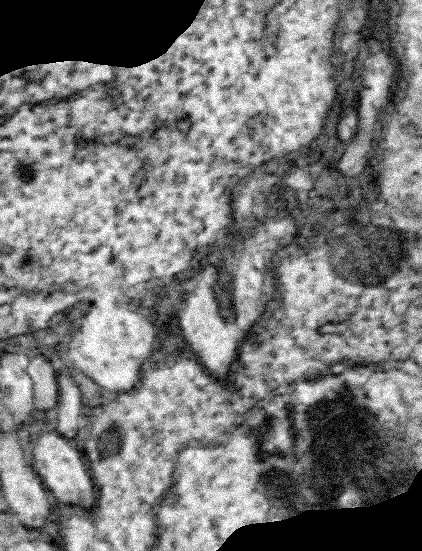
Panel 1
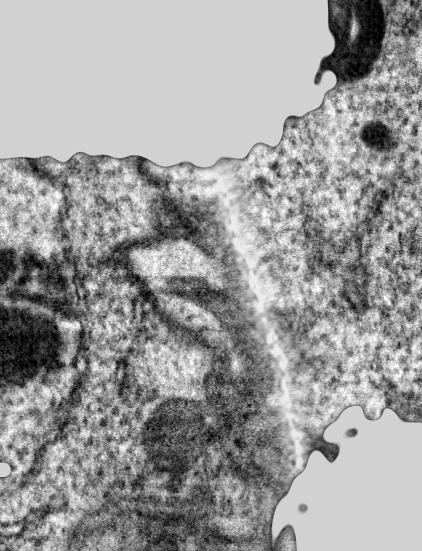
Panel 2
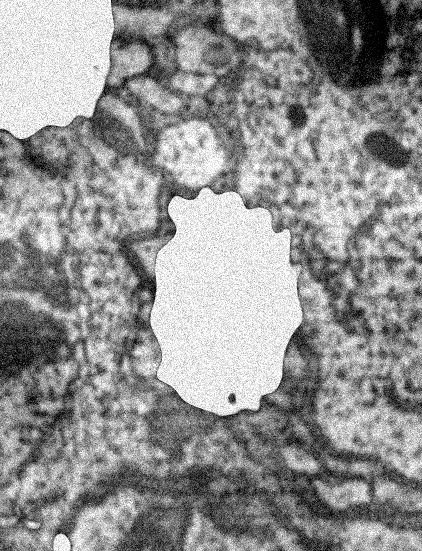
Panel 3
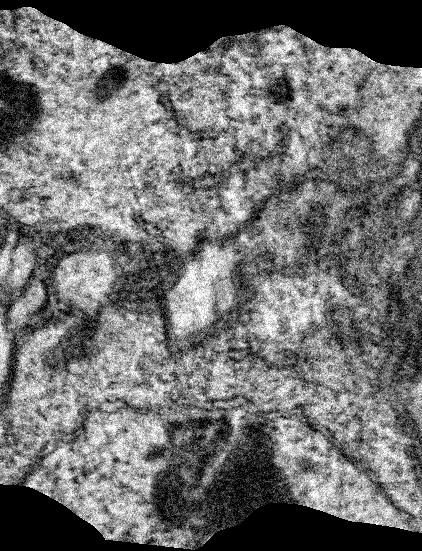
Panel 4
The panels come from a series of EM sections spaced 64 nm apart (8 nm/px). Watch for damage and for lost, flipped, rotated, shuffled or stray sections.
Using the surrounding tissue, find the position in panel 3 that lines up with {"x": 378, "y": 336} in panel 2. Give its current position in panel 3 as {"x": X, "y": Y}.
{"x": 381, "y": 345}

